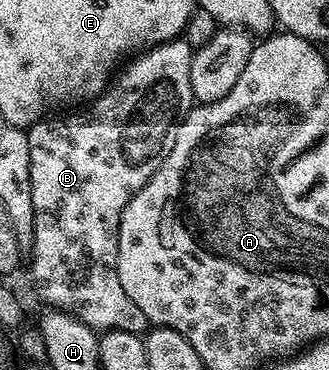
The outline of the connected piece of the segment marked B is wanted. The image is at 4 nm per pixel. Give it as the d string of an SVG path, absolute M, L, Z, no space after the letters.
M183 39L145 49L133 56L115 74L108 88L87 107L49 116L27 130L30 195L34 203L30 254L32 281L36 284L37 295L45 301L45 306L72 313L91 329L121 329L143 334L149 328L150 322L146 315L142 315L139 307L134 307L130 295L122 291L122 279L118 279L116 256L120 216L126 203L130 203L130 199L154 175L154 171L158 171L166 155L170 155L170 147L174 147L174 139L178 135L178 122L193 107L194 98L190 87L193 52Z

